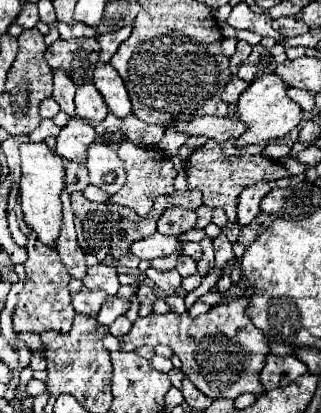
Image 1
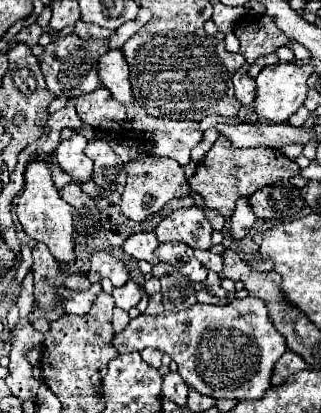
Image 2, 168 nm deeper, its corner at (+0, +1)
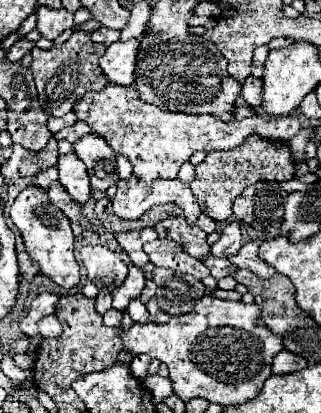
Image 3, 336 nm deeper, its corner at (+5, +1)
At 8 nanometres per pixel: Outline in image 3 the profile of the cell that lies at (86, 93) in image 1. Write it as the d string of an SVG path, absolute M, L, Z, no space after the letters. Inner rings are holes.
M108 84L104 90L86 92L76 104L74 114L78 120L84 120L94 134L104 136L116 154L130 158L134 174L150 184L156 178L176 178L182 162L186 162L196 150L230 150L244 142L246 136L258 134L266 140L284 140L288 142L300 132L300 122L294 114L264 118L260 114L248 116L244 120L222 122L214 116L192 116L180 114L174 110L164 110L154 104L142 102L136 86L116 86Z

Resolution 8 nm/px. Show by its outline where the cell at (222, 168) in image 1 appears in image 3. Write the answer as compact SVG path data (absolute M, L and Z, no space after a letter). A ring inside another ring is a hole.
M256 134L248 136L242 146L232 150L214 150L208 152L204 162L196 166L196 178L190 182L194 196L200 202L200 208L212 220L228 220L232 216L232 204L242 194L242 190L258 180L292 180L294 178L294 160L286 142L264 140Z

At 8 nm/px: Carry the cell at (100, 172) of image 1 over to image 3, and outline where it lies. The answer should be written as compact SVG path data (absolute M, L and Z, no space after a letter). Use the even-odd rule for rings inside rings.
M88 134L74 144L74 152L86 164L94 190L104 192L120 180L118 166L116 166L116 154L106 144L104 138L96 134Z

